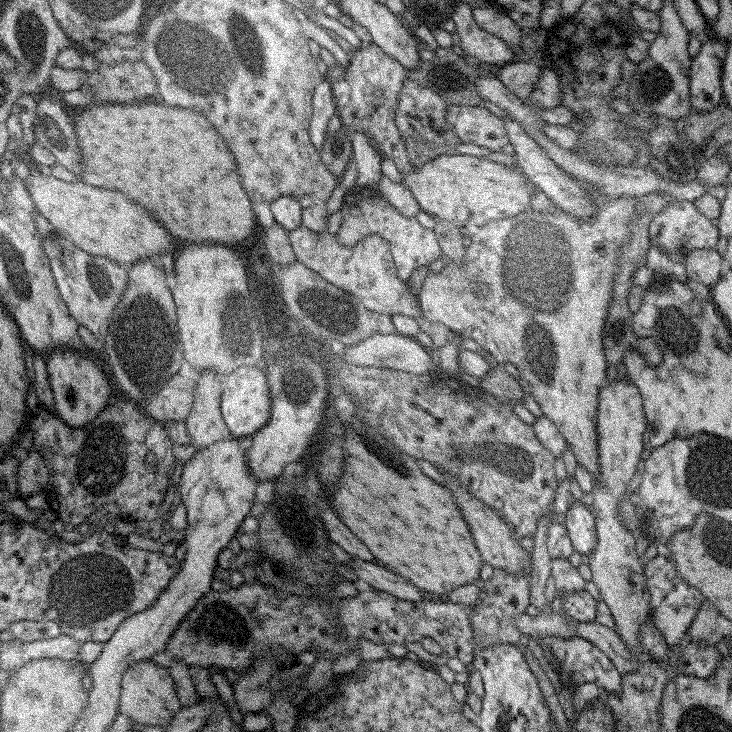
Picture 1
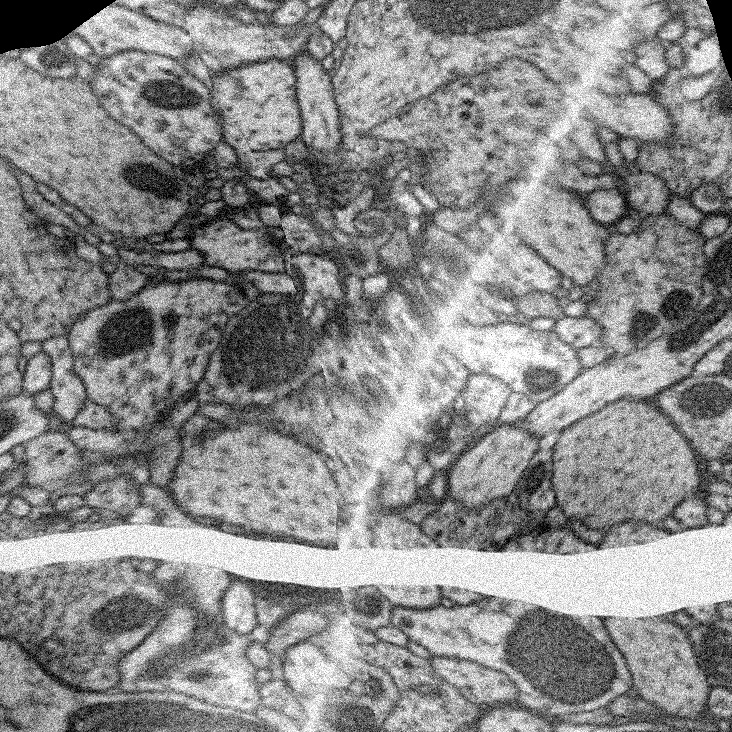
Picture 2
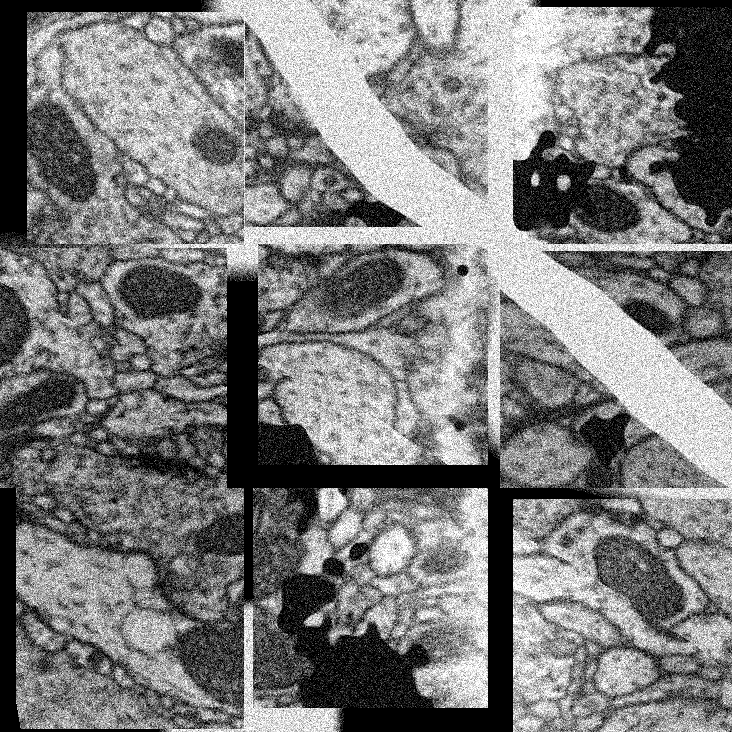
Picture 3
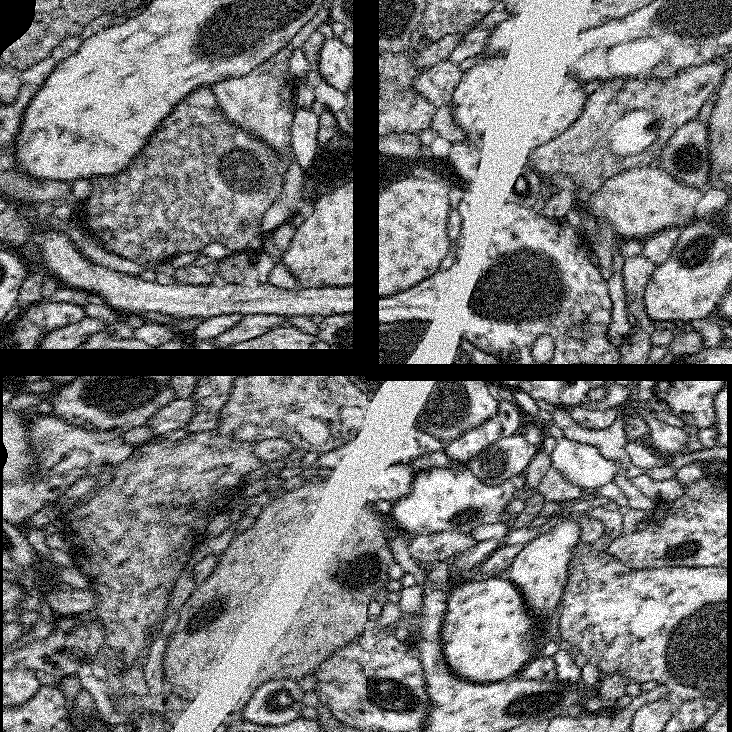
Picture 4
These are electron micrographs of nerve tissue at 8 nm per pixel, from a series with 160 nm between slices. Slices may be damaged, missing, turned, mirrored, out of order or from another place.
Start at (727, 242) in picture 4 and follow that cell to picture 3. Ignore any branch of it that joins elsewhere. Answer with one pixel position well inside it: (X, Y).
(646, 309)

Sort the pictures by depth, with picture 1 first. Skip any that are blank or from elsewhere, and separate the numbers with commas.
1, 3, 2, 4

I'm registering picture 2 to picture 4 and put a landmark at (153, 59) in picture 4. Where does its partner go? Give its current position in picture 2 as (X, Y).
(68, 728)

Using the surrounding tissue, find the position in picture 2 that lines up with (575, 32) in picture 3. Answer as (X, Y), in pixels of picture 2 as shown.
(411, 75)

